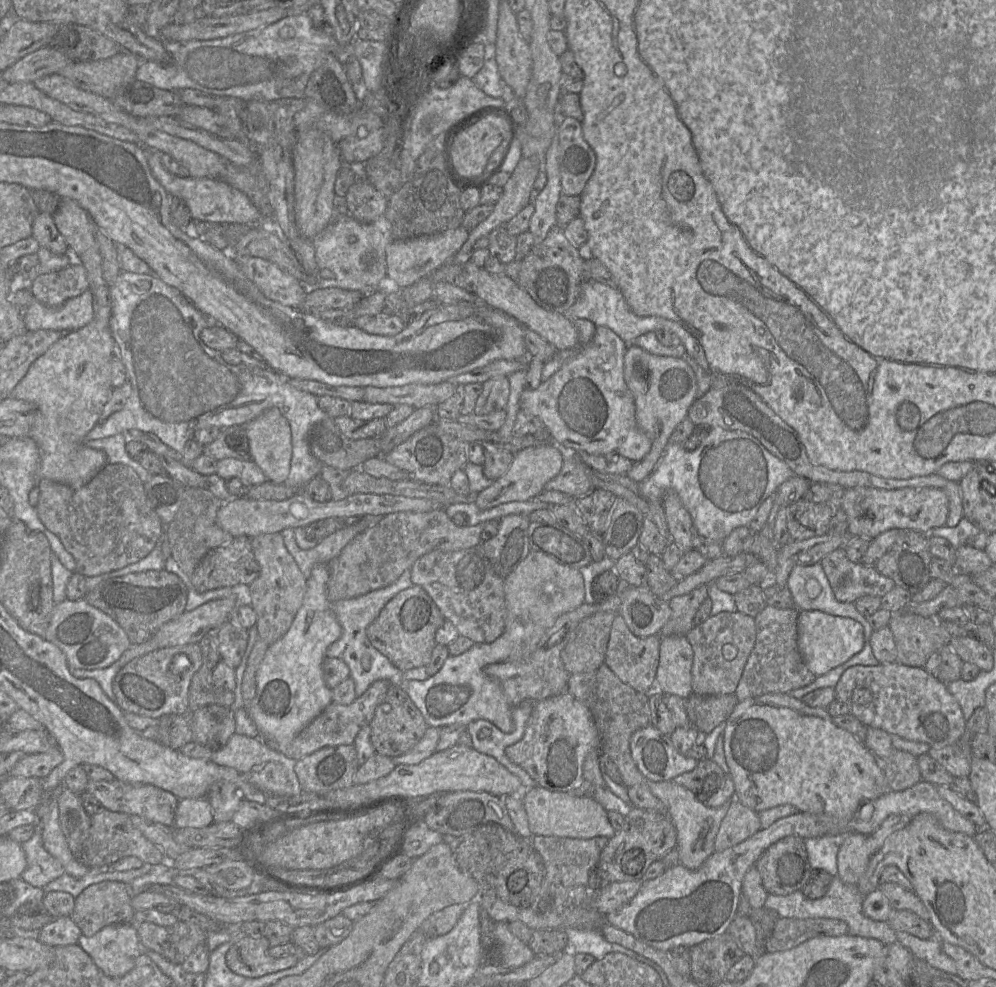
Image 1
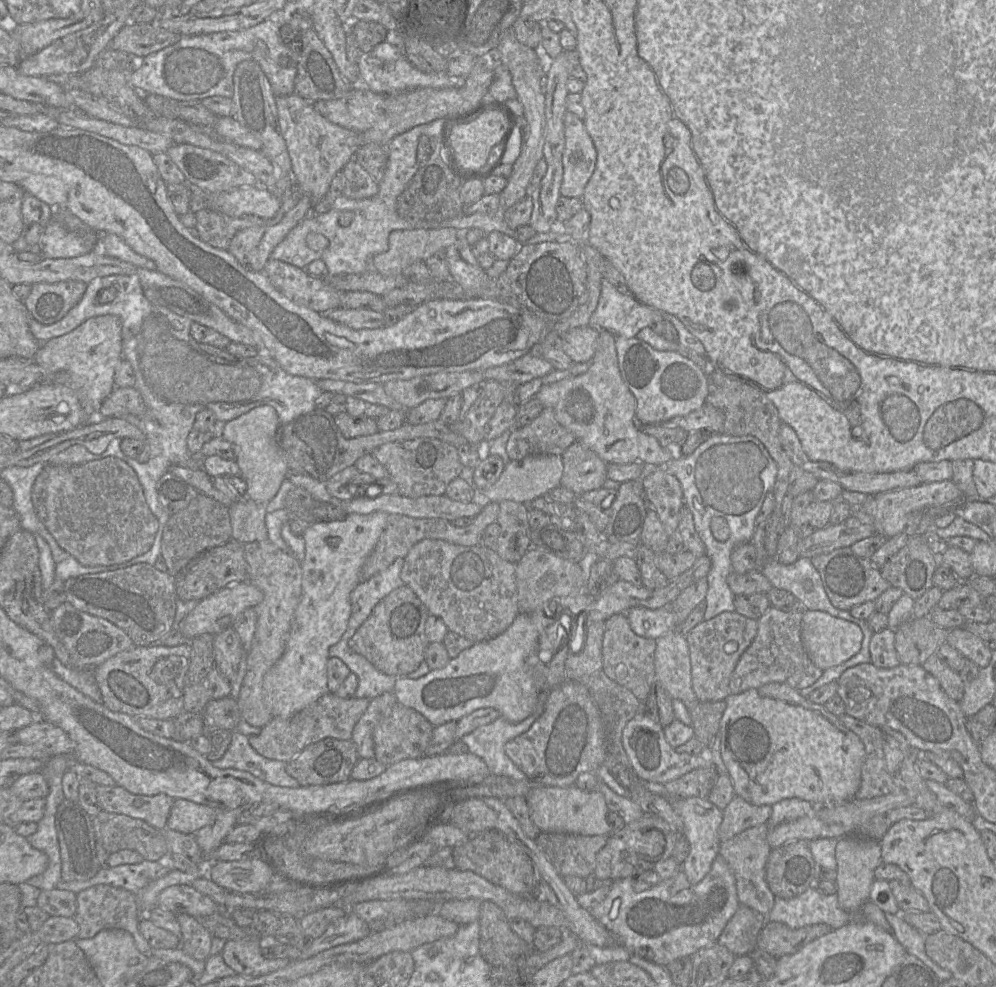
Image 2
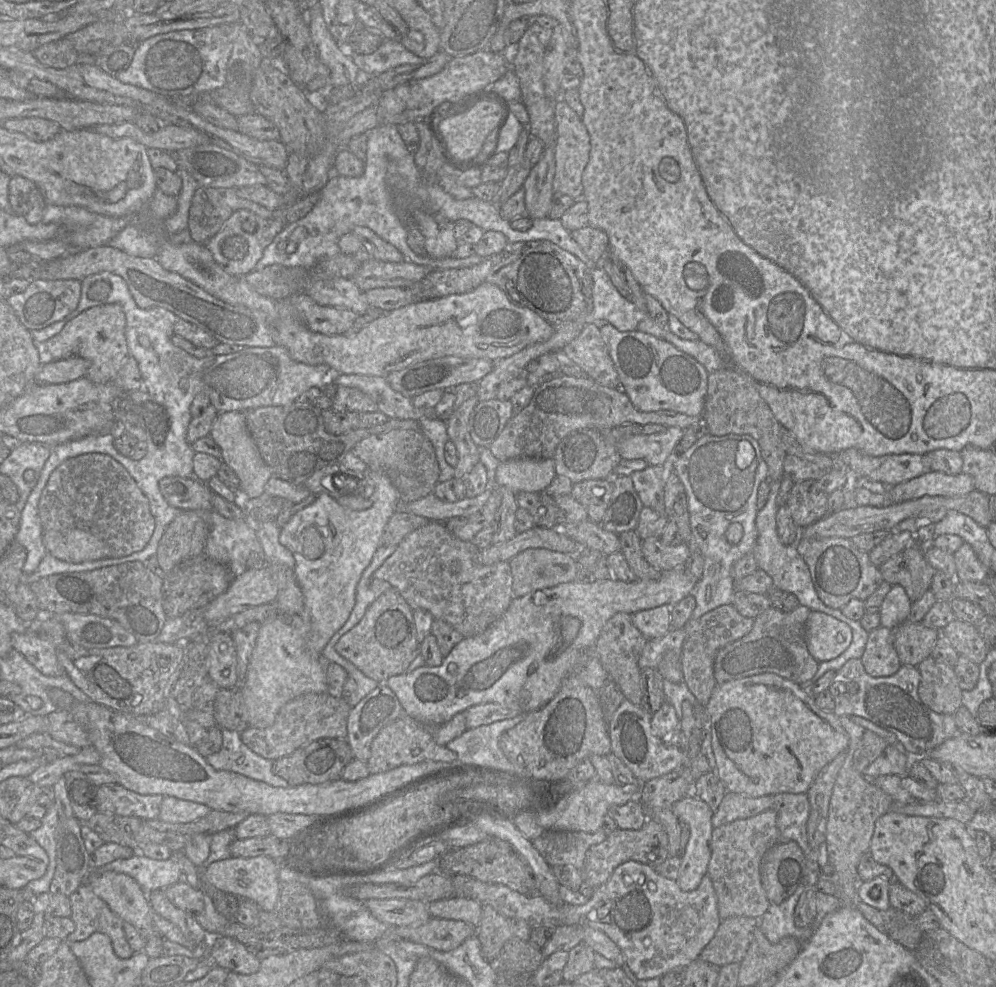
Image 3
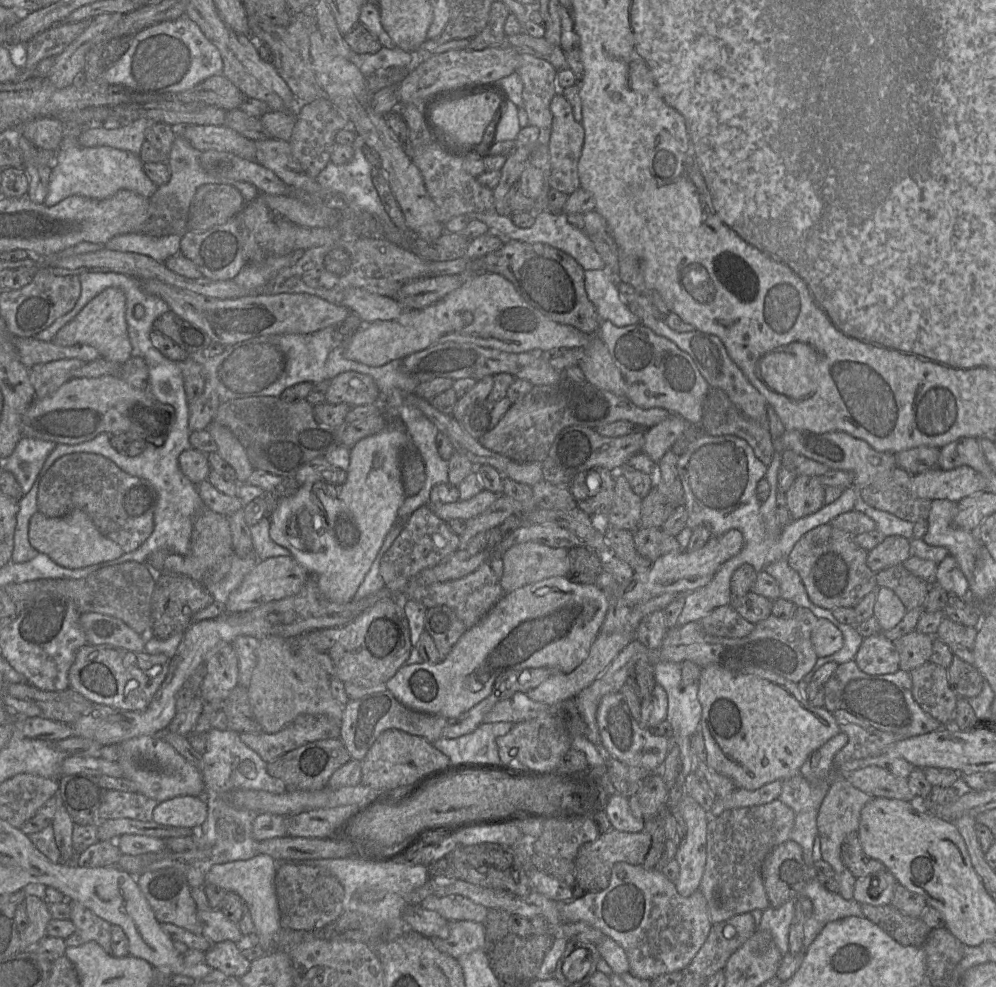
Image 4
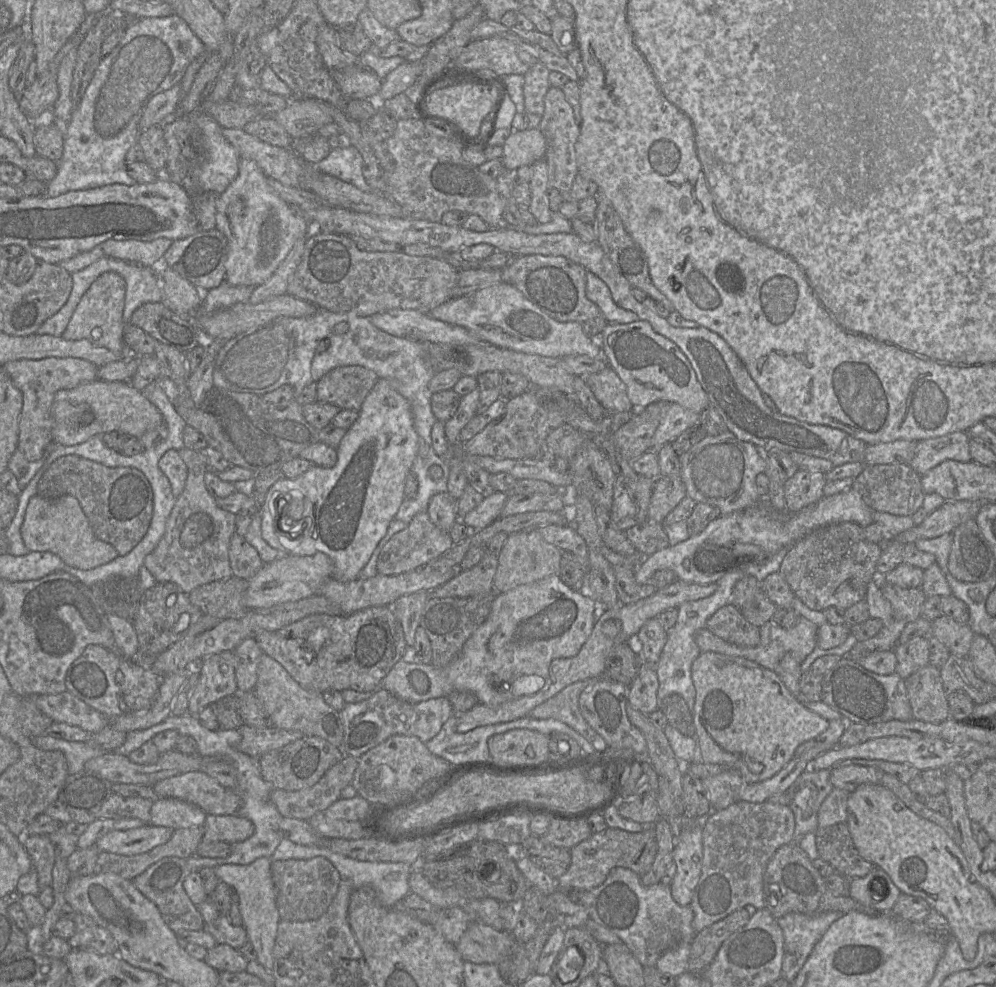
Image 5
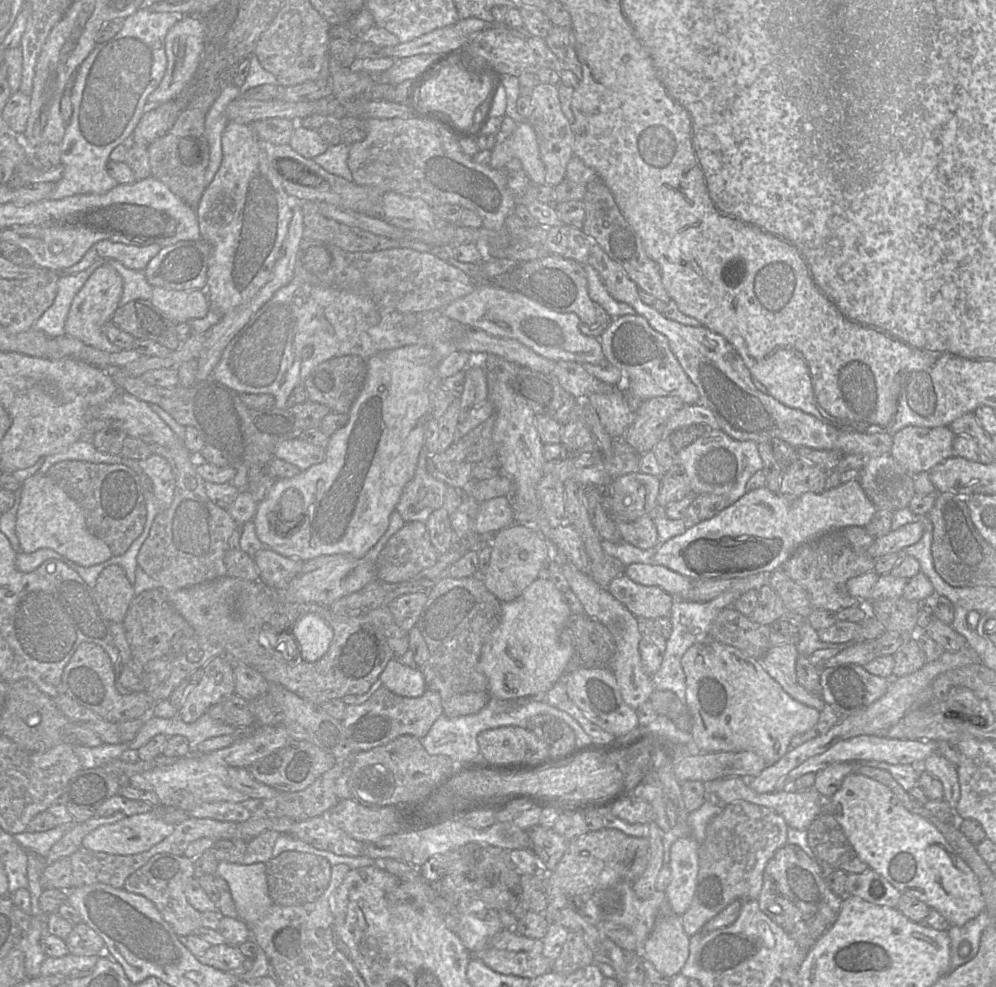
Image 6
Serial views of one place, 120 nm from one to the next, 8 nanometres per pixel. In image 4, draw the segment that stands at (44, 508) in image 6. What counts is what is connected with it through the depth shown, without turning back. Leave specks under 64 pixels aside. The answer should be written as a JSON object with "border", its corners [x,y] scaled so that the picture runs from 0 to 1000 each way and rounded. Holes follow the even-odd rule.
{"border":[[[78,516],[57,525],[47,525],[36,518],[29,528],[28,546],[37,559],[46,561],[59,573],[69,576],[80,576],[115,567],[124,561],[118,551],[104,544],[91,525]]]}

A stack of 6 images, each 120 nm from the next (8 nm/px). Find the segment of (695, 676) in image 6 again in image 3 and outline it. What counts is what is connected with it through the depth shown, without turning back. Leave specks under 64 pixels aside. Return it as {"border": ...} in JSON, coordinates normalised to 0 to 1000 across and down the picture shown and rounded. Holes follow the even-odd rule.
{"border":[[[766,682],[720,693],[708,715],[714,730],[718,783],[730,801],[755,809],[811,802],[821,783],[850,760],[852,746],[837,721],[826,720],[807,697],[779,683]]]}

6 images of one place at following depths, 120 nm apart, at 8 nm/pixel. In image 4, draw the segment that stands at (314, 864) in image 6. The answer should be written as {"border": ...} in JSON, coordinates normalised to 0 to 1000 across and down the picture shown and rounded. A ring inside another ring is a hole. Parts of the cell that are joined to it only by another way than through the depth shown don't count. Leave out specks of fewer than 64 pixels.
{"border":[[[279,876],[276,901],[282,941],[313,943],[336,933],[344,924],[345,901],[329,881],[309,876]]]}

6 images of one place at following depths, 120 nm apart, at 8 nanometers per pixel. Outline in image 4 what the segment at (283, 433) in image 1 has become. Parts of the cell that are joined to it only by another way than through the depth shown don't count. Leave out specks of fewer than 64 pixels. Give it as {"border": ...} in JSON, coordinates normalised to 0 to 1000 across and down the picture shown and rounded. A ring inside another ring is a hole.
{"border":[[[213,427],[208,435],[218,451],[218,459],[237,478],[237,488],[245,490],[255,477],[248,459],[233,437]]]}

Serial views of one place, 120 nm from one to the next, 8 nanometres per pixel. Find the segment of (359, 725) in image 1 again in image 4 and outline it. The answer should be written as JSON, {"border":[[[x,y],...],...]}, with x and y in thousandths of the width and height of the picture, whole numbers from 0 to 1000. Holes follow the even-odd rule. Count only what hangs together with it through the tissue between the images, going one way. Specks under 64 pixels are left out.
{"border":[[[303,723],[274,744],[241,743],[242,751],[270,773],[305,754],[341,748],[342,733],[323,723]]]}

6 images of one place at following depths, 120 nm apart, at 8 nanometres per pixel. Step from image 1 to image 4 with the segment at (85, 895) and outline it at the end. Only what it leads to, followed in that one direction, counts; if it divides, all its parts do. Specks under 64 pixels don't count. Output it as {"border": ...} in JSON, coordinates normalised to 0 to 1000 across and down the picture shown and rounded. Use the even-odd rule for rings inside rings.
{"border":[[[74,912],[69,913],[71,918],[70,932],[75,937],[75,944],[65,951],[67,959],[77,959],[90,953],[97,954],[108,967],[111,963],[111,939],[106,932],[100,930],[90,921]]]}

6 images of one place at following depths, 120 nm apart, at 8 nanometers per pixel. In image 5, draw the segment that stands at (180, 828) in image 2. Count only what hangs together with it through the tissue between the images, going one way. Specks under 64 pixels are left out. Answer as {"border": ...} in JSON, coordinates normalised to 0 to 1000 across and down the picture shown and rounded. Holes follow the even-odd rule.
{"border":[[[160,807],[153,816],[151,834],[173,841],[205,837],[208,825],[199,817],[178,809]]]}

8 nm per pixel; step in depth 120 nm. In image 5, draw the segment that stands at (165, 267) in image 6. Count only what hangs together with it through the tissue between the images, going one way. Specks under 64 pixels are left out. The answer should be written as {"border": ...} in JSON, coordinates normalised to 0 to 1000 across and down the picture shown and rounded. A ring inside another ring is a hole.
{"border":[[[214,231],[201,233],[188,241],[174,244],[164,258],[164,265],[202,295],[208,295],[225,286],[228,257],[227,240],[220,233]]]}

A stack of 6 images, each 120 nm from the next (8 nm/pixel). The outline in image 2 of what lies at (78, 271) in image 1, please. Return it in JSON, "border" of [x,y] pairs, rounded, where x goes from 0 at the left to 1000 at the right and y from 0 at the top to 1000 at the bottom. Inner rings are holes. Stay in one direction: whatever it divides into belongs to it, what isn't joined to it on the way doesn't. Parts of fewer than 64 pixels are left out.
{"border":[[[78,284],[31,289],[29,300],[23,305],[31,322],[43,329],[61,324],[83,301],[87,288]]]}

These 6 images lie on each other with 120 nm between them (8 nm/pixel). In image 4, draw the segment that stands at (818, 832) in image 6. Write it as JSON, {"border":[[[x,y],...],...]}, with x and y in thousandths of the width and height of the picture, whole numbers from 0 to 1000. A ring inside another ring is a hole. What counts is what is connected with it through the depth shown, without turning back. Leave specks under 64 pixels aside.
{"border":[[[853,844],[849,847],[844,857],[844,868],[850,879],[860,890],[892,881],[885,872],[868,864],[860,844]]]}

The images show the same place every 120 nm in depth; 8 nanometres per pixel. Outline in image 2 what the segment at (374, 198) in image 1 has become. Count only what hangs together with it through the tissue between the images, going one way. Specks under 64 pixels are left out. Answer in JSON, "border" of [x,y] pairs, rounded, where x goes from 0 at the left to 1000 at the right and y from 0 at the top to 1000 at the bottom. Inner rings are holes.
{"border":[[[356,161],[351,162],[343,174],[346,178],[344,198],[348,201],[368,202],[380,196],[380,185]]]}

